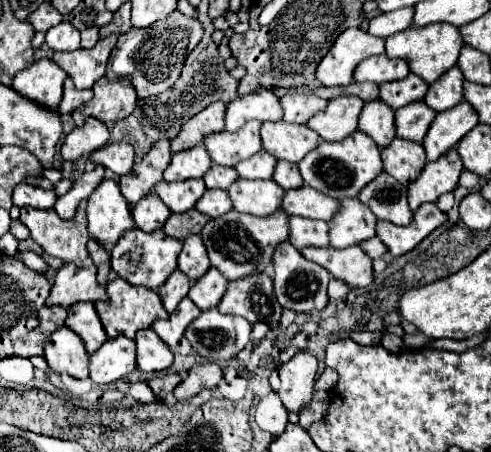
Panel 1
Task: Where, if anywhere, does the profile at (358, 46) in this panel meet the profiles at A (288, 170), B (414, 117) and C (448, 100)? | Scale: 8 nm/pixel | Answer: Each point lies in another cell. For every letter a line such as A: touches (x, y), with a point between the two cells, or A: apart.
A: apart
B: apart
C: apart

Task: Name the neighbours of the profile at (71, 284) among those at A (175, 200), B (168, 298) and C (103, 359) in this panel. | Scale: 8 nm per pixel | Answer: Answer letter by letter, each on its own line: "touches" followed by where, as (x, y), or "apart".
A: apart
B: apart
C: apart

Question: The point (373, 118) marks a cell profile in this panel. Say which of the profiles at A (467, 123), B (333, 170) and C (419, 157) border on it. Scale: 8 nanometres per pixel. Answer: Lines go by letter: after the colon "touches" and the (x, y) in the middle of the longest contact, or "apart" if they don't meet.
A: apart
B: touches (369, 136)
C: touches (389, 142)

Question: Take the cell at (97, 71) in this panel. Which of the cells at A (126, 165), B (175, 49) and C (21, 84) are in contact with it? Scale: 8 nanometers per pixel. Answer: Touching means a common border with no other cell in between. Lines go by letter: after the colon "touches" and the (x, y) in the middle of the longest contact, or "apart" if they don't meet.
A: apart
B: touches (110, 54)
C: touches (60, 67)

